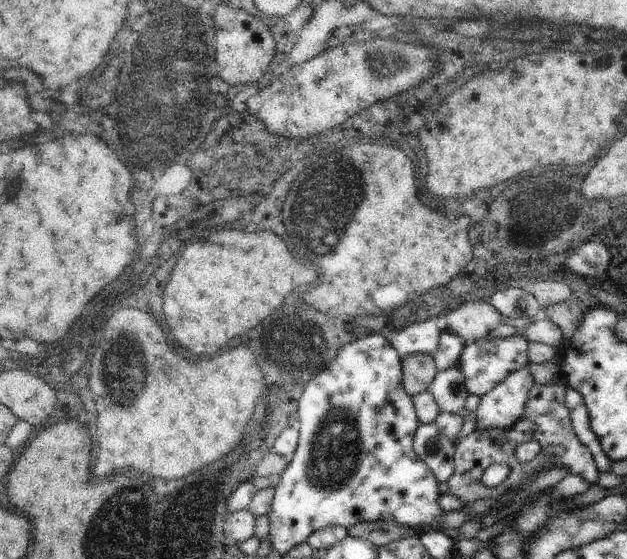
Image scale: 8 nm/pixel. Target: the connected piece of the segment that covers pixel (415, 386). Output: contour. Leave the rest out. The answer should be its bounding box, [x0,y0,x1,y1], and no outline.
[401,355,439,397]

